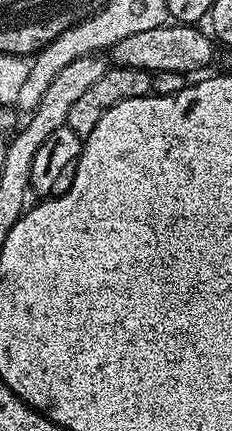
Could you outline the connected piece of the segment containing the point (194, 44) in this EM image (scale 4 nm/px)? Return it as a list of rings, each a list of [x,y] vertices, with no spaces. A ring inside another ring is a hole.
[[[165,23],[158,27],[150,27],[150,31],[138,31],[138,35],[129,35],[110,50],[110,61],[116,67],[138,67],[154,74],[158,71],[178,71],[185,75],[196,73],[208,64],[213,64],[214,41],[192,23]]]

